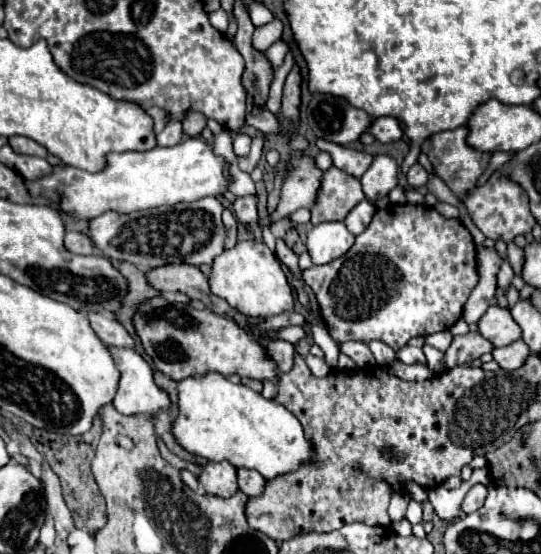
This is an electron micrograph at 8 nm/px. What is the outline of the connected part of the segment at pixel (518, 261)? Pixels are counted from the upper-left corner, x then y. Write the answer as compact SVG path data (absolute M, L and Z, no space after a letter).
M509 242L507 243L507 255L515 274L520 275L525 261L523 248L518 247L514 242Z

